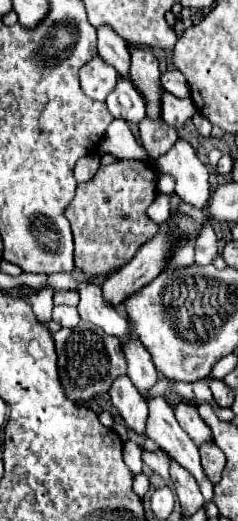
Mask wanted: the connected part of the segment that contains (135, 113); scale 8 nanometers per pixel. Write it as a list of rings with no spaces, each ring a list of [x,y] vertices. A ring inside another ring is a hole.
[[[120,77],[116,89],[108,95],[108,111],[112,117],[120,117],[128,123],[140,123],[146,117],[146,105],[144,99],[138,95],[130,79]]]

